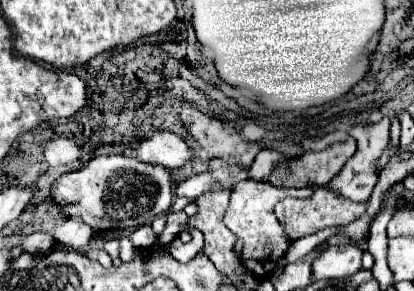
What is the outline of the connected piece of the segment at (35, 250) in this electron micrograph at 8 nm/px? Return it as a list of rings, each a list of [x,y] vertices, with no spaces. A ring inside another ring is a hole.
[[[33,233],[25,239],[23,243],[23,251],[25,253],[31,253],[31,255],[37,255],[37,257],[43,257],[45,253],[49,253],[53,249],[53,237],[49,233]]]

